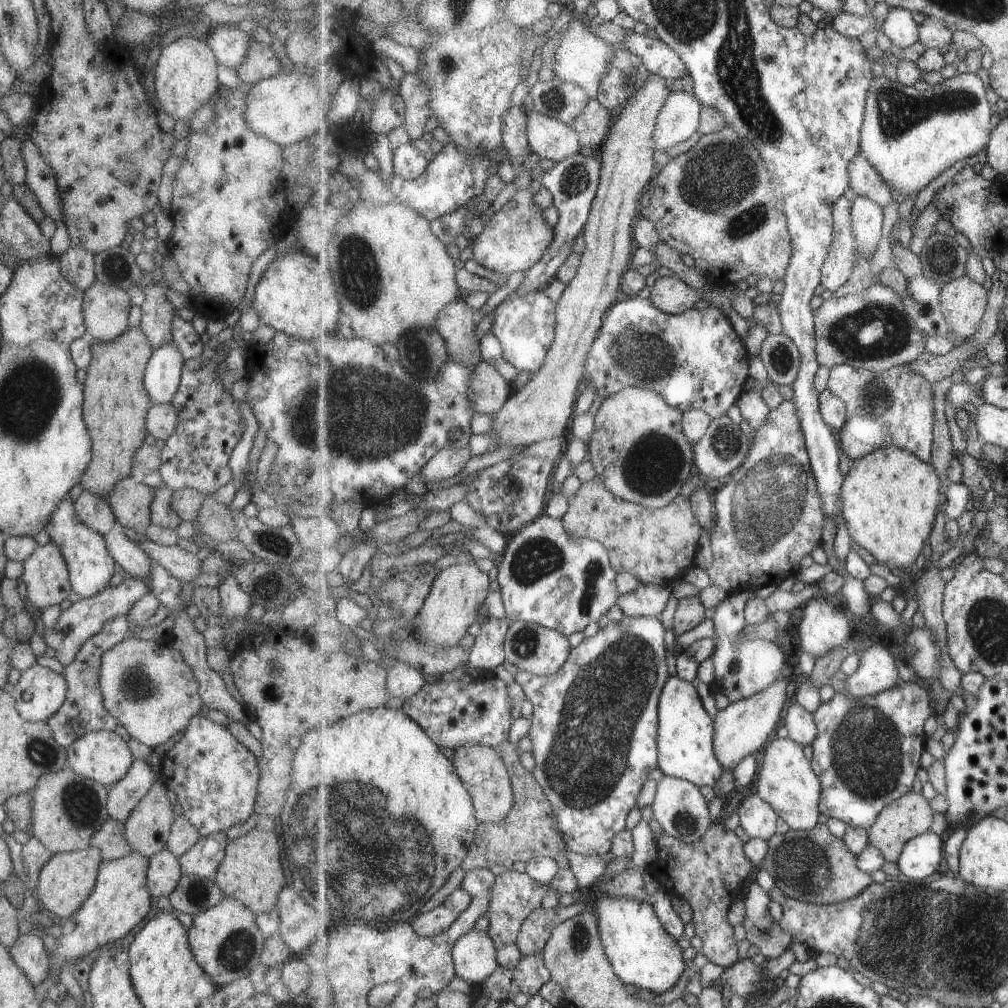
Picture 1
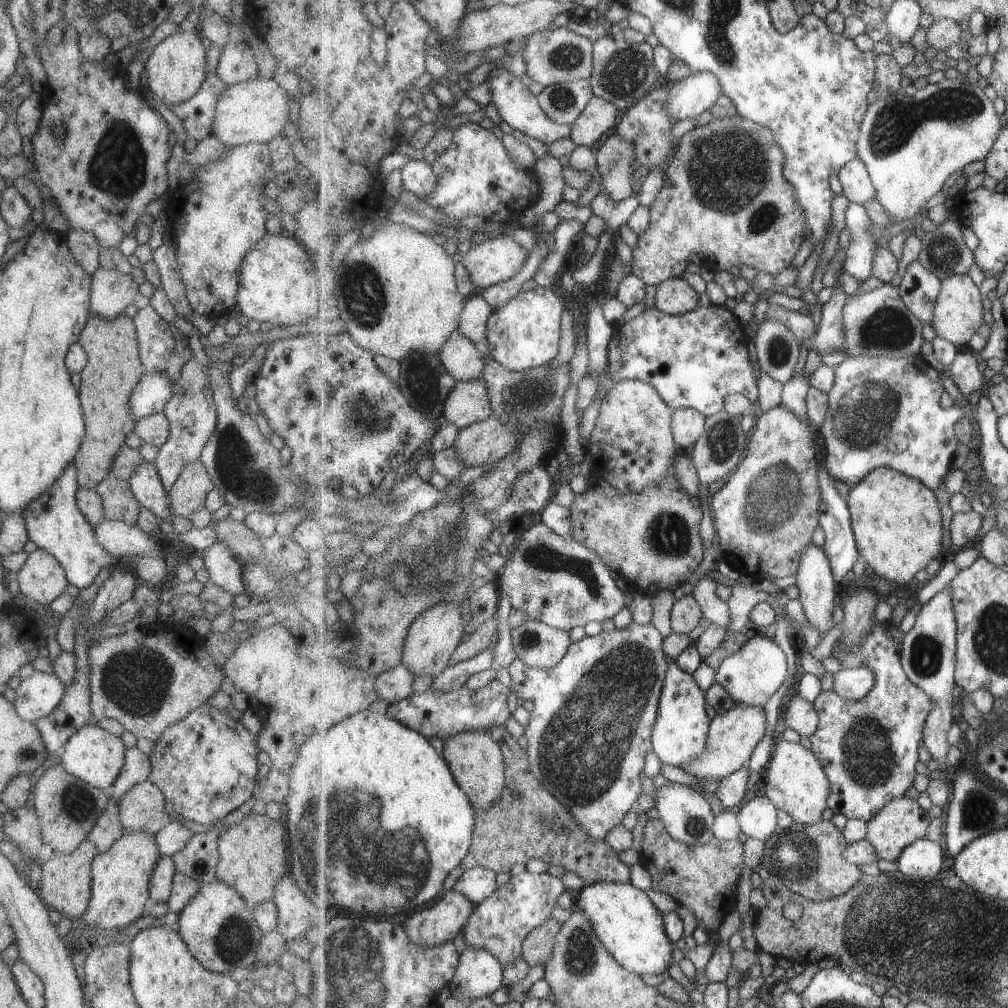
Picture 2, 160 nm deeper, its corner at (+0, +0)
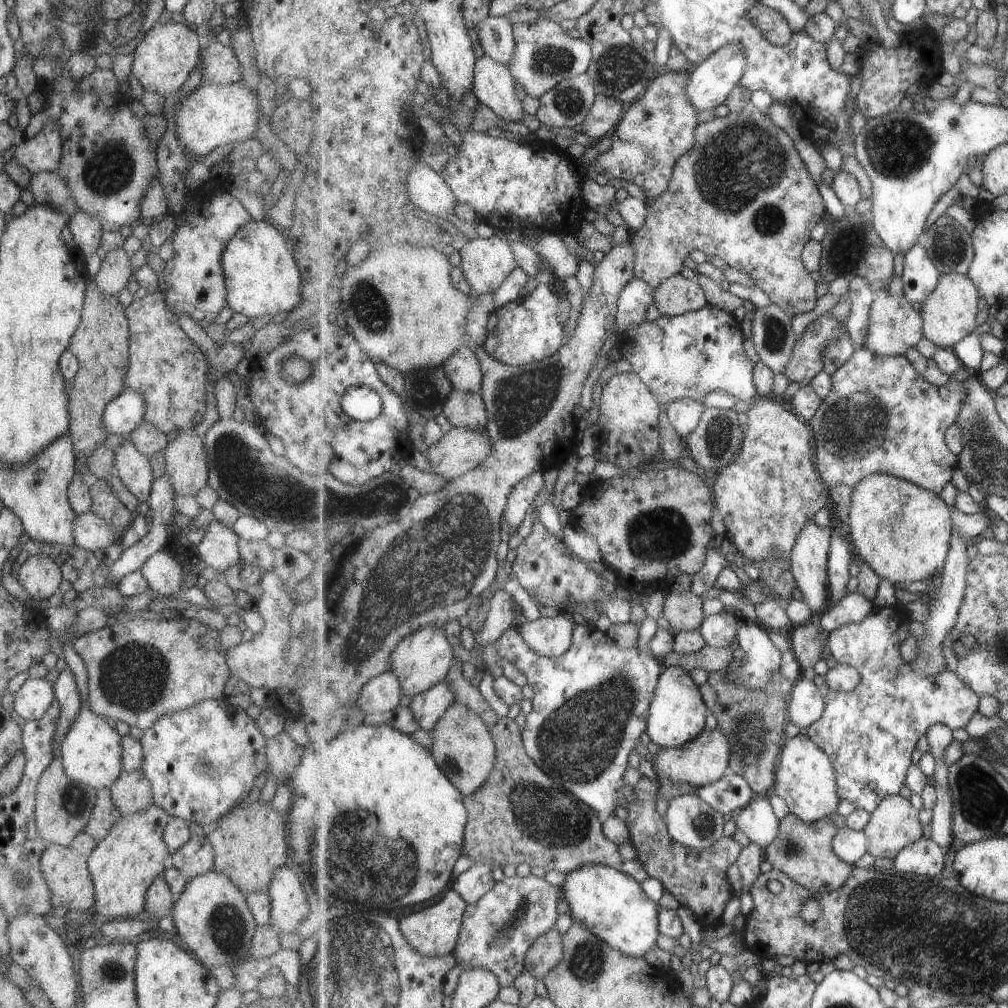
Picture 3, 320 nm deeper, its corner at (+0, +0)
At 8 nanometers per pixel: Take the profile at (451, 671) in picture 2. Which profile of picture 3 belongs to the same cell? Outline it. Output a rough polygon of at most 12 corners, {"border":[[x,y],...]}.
{"border":[[444,680],[415,697],[409,708],[432,732],[456,691]]}

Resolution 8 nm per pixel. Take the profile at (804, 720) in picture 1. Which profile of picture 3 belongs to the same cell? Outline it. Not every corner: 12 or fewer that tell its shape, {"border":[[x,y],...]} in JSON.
{"border":[[801,679],[789,702],[790,722],[809,728],[825,712],[821,687]]}

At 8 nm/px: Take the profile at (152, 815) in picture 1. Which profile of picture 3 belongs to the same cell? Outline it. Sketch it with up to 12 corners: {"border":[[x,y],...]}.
{"border":[[140,768],[122,770],[108,789],[121,816],[152,804]]}

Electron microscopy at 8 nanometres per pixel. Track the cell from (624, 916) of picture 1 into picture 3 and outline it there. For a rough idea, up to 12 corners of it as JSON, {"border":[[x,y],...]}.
{"border":[[585,865],[560,889],[573,922],[643,957],[661,908],[630,874]]}

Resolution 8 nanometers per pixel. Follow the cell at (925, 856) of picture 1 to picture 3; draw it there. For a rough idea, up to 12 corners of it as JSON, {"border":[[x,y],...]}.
{"border":[[921,839],[907,845],[893,871],[935,878],[946,850]]}

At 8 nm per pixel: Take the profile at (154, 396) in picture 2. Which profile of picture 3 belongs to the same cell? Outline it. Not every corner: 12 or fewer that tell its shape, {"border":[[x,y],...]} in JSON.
{"border":[[125,389],[105,404],[100,423],[127,434],[142,422],[140,394]]}

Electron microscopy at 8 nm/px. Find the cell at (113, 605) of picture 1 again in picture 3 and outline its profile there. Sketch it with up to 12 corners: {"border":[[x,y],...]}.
{"border":[[68,668],[52,684],[59,712],[52,752],[59,748],[79,710],[79,693]]}

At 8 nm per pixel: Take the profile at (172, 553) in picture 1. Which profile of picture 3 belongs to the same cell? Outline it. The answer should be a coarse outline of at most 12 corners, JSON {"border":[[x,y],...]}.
{"border":[[91,511],[76,514],[72,539],[93,552],[119,542]]}

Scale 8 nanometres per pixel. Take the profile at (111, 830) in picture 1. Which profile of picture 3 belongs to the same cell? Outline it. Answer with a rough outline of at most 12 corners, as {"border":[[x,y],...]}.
{"border":[[108,788],[97,789],[87,824],[91,838],[105,838],[121,813]]}

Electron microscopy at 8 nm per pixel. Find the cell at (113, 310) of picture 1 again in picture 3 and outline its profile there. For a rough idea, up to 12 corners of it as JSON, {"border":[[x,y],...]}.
{"border":[[122,247],[107,251],[94,275],[105,296],[126,286],[132,271]]}

